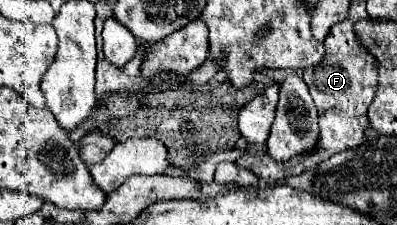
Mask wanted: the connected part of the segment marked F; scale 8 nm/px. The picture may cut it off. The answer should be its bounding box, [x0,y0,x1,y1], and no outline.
[237,19,379,185]

